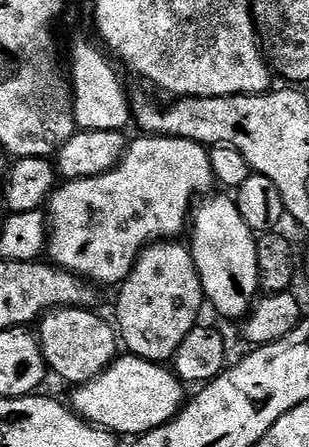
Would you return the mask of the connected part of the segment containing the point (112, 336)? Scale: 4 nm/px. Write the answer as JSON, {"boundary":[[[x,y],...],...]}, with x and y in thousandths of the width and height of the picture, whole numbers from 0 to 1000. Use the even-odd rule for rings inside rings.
{"boundary":[[[207,687],[152,698],[123,725],[126,770],[155,823],[175,837],[181,830],[227,861],[288,857],[311,848],[388,792],[392,761],[375,734],[307,700],[304,694],[262,687]]]}

